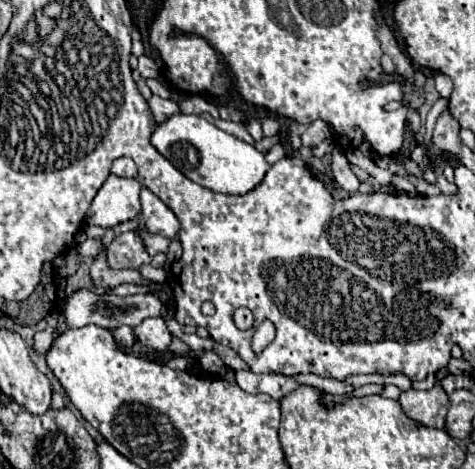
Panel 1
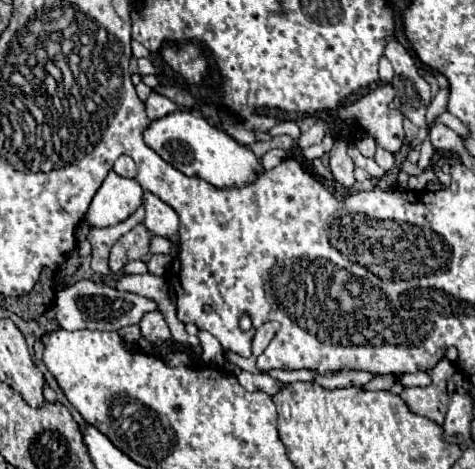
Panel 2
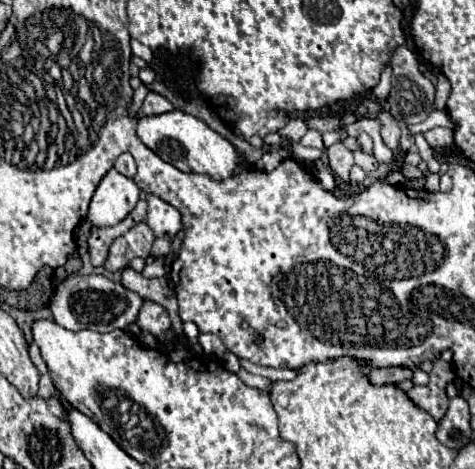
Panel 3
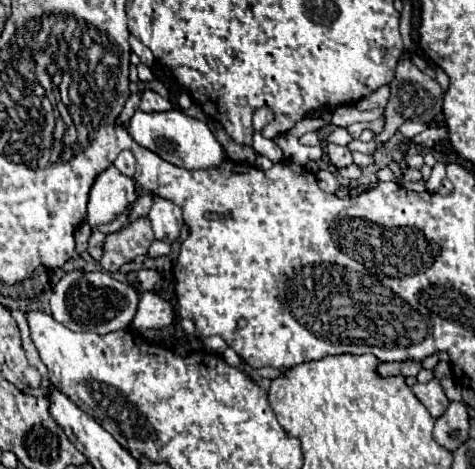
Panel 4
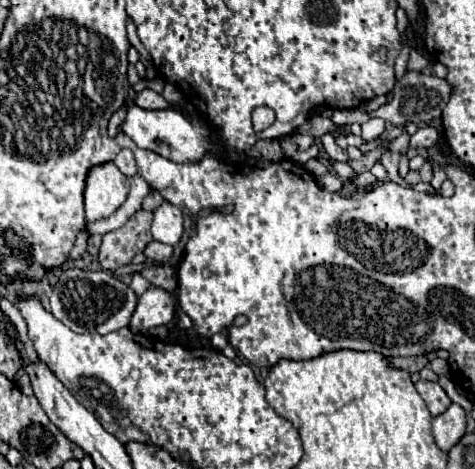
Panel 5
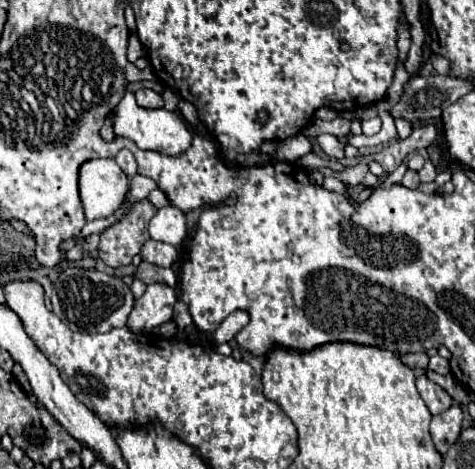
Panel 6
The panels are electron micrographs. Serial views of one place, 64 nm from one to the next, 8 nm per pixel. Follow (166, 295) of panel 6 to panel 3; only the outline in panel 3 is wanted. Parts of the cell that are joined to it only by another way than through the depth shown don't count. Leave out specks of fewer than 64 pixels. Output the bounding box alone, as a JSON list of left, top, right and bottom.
[136,300,170,336]

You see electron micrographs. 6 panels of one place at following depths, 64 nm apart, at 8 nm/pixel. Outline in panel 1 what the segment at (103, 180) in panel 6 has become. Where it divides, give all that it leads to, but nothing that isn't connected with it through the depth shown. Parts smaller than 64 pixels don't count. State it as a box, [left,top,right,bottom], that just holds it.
[88,174,140,228]

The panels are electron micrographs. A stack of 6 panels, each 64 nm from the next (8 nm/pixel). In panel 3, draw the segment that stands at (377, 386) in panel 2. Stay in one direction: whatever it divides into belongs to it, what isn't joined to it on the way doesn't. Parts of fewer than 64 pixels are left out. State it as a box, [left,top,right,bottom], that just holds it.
[370,368,412,386]

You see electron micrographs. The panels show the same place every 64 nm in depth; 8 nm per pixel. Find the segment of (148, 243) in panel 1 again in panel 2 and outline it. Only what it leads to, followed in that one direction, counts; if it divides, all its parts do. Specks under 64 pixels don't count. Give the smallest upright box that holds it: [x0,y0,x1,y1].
[150,236,170,254]

